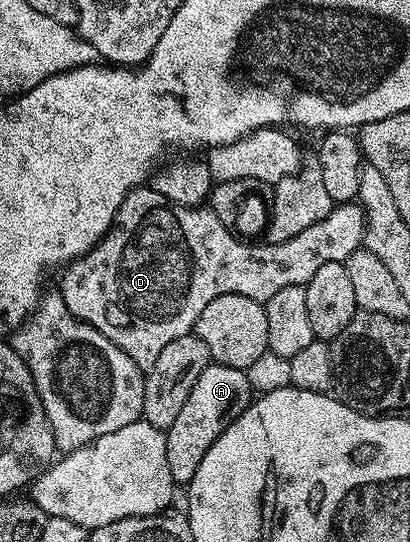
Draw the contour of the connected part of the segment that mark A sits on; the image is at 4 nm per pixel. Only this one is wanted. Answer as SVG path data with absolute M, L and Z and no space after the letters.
M218 364L207 365L201 376L197 376L197 384L193 384L193 392L189 392L189 400L185 400L177 420L173 420L165 432L165 456L169 460L172 480L177 484L190 482L193 472L197 472L197 464L201 464L201 456L205 456L205 452L215 443L224 425L251 405L252 401L253 391L246 370Z

